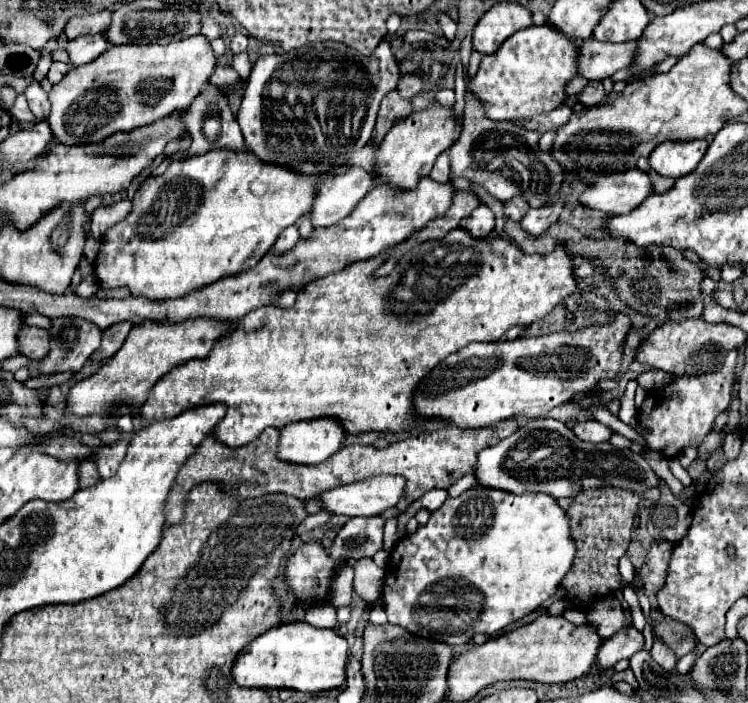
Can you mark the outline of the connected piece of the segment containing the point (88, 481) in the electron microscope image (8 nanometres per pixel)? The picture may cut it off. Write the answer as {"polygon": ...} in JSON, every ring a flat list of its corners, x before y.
{"polygon":[[88,460,81,463,79,466,80,489,91,488,100,480,94,461]]}

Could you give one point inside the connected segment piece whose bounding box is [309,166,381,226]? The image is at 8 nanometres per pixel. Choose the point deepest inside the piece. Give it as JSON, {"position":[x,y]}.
{"position":[336,198]}

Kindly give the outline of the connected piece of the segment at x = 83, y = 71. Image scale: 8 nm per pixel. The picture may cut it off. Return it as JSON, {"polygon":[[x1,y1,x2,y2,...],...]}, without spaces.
{"polygon":[[201,34,181,42,171,42,167,46,159,44,111,46,97,60,69,70,61,82,51,86,49,90,51,114,47,122,55,134,55,140,61,144,73,146,73,144,103,142,107,136,115,132,131,132,135,128,153,124,175,110,187,108,191,104,191,98,195,98,195,94,199,94,199,90,203,90,203,86,207,84,209,76,215,70,215,64,217,64,215,52,209,40]]}

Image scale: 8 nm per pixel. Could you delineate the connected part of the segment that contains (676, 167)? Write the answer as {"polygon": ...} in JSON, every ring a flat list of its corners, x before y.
{"polygon":[[705,138,683,140,683,142,663,142,651,152,649,164,661,176,681,178,697,168,707,148,709,148,709,142]]}

